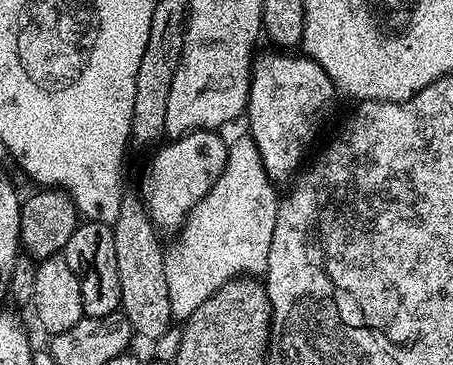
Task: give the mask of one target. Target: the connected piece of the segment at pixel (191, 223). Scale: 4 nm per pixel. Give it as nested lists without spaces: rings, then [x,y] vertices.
[[[241,134],[234,144],[228,145],[229,157],[219,178],[211,186],[211,190],[193,207],[184,224],[176,233],[173,245],[168,245],[165,254],[167,270],[167,298],[171,300],[171,314],[174,321],[188,320],[215,290],[219,290],[228,280],[236,280],[242,274],[254,278],[260,277],[267,266],[267,258],[271,254],[271,238],[275,234],[277,221],[277,205],[279,192],[276,192],[274,181],[269,179],[263,166],[263,158],[259,158],[259,150],[248,135]]]

